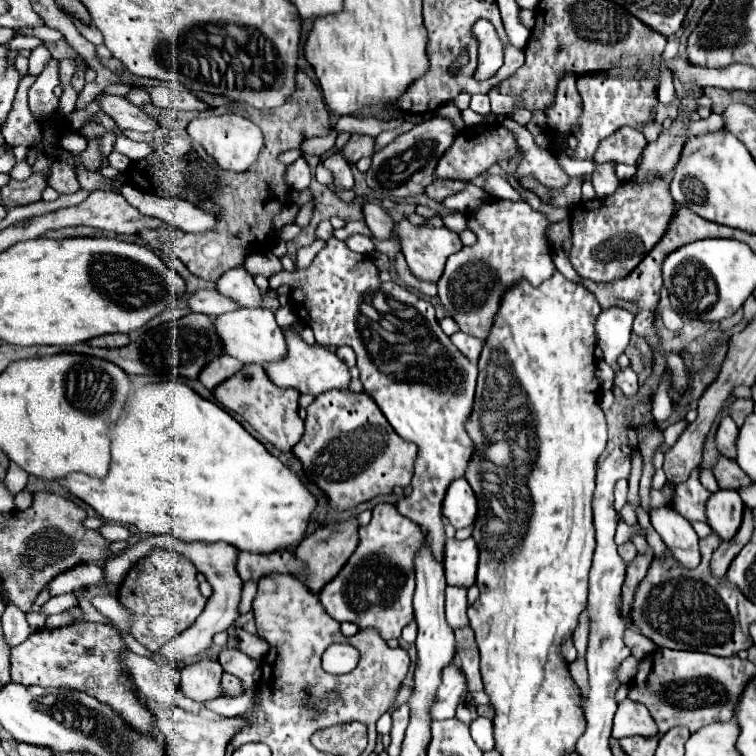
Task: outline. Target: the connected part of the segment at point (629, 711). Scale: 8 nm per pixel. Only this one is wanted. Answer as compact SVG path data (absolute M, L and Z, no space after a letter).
M622 700L618 704L614 726L612 726L614 738L626 738L626 736L644 736L654 738L658 736L658 726L654 724L650 712L642 704L634 704L632 700Z

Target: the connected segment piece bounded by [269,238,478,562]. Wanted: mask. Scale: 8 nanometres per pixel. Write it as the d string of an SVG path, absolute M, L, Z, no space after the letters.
M330 238L326 248L322 248L314 262L308 268L296 268L294 272L278 272L269 279L269 287L276 290L282 285L290 286L292 290L292 306L298 316L314 330L316 342L322 346L352 346L358 358L360 382L364 392L372 396L392 424L392 428L404 438L418 444L418 456L414 462L414 476L412 476L412 494L396 502L396 510L426 528L430 532L430 544L434 548L434 556L442 562L442 544L446 540L444 526L442 526L442 496L448 484L456 478L464 476L468 460L472 456L474 444L464 430L464 420L472 412L474 388L478 370L466 356L454 348L450 338L438 326L434 316L434 308L430 302L418 298L414 292L408 292L396 282L382 282L378 278L378 270L370 256L352 252L344 242Z

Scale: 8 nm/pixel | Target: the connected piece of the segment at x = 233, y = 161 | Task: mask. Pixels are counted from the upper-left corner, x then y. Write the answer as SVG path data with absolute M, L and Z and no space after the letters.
M236 114L194 118L188 124L188 134L194 142L200 142L206 148L206 152L210 156L214 156L214 160L222 168L234 170L234 172L248 172L254 166L254 162L258 160L260 148L264 144L262 130L254 122L250 122L248 118L242 118L242 116L236 116Z

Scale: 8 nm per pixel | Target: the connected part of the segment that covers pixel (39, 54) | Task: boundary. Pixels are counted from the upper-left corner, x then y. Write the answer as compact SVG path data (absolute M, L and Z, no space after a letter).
M44 44L36 46L36 48L30 52L30 58L28 58L28 60L30 60L28 74L38 74L38 72L44 70L44 56L52 56L50 50L48 50Z

